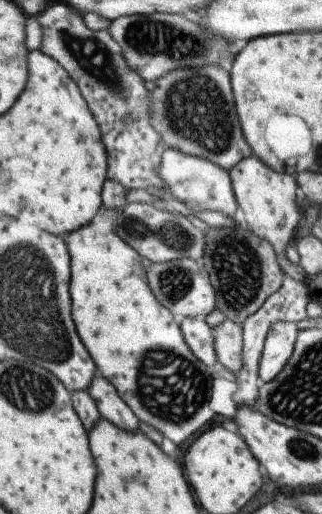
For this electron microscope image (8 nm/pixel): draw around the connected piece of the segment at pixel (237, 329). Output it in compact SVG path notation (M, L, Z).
M225 320L213 329L216 361L236 375L242 365L243 337L241 326Z

